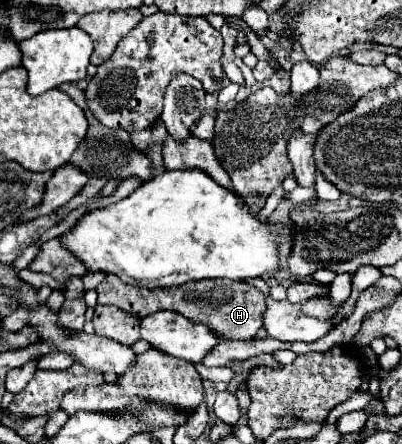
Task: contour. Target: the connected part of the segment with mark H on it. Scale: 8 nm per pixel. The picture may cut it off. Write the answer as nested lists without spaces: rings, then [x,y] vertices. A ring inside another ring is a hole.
[[[108,275],[98,287],[98,303],[100,305],[114,305],[128,313],[138,315],[140,319],[152,315],[156,311],[168,309],[184,315],[194,323],[208,325],[210,331],[220,335],[224,341],[246,341],[252,339],[258,329],[262,327],[262,313],[264,293],[250,283],[232,283],[230,279],[202,279],[194,283],[184,283],[182,287],[168,287],[168,289],[144,289],[122,283],[116,275]]]

